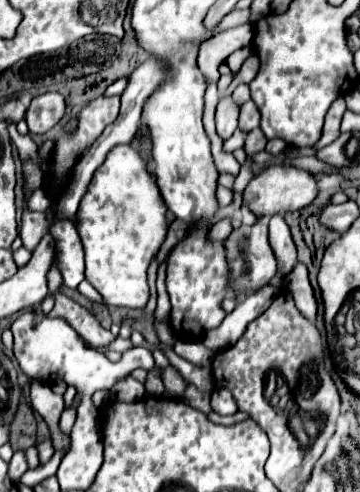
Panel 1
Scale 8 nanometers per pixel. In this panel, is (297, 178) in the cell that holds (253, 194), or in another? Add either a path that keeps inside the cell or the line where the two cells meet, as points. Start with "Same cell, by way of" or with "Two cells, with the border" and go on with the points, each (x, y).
Same cell, by way of (273, 190)

